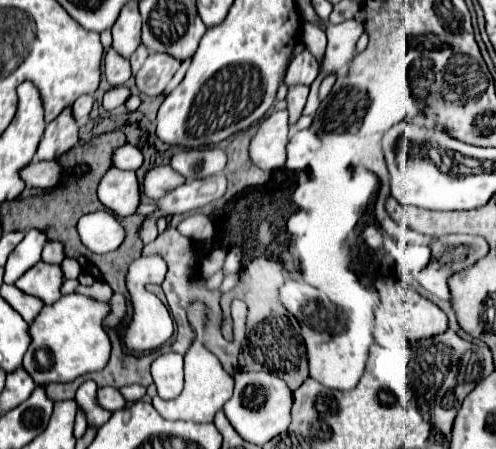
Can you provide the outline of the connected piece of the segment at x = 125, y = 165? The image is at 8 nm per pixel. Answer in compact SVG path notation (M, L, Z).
M126 144L114 152L114 166L122 168L122 170L138 170L142 166L142 162L144 162L142 152L130 144Z

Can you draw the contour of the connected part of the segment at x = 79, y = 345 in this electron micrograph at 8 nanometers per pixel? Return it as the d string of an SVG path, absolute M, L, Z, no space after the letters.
M78 292L66 294L58 302L44 306L30 324L32 344L24 356L24 368L30 372L34 382L72 382L78 376L100 372L108 364L112 350L110 336L102 326L110 312L110 302L100 302Z

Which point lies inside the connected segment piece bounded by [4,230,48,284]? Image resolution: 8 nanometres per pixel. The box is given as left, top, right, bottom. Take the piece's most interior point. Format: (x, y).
(29, 252)

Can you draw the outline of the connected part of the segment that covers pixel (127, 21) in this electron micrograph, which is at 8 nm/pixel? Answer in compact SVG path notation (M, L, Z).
M130 2L126 8L122 8L118 22L112 28L112 48L124 56L130 58L130 54L138 48L140 44L140 16L138 16L138 4Z

